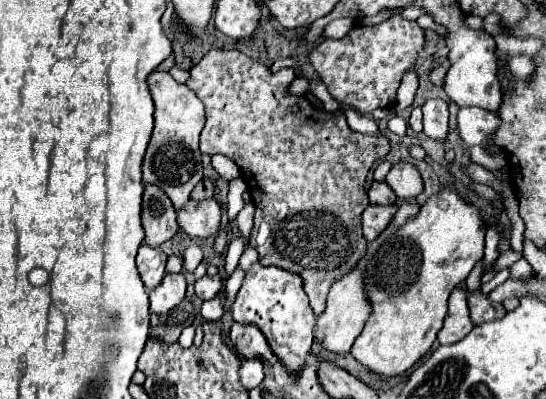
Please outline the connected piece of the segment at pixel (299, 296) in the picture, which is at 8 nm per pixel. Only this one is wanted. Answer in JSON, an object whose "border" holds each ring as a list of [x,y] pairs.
{"border":[[[249,244],[243,250],[239,268],[245,272],[245,278],[231,308],[235,322],[255,324],[265,334],[271,350],[279,356],[279,360],[287,366],[287,370],[293,374],[299,372],[311,352],[313,328],[315,328],[315,314],[303,290],[301,276],[277,266],[261,266],[257,260],[257,252]]]}

